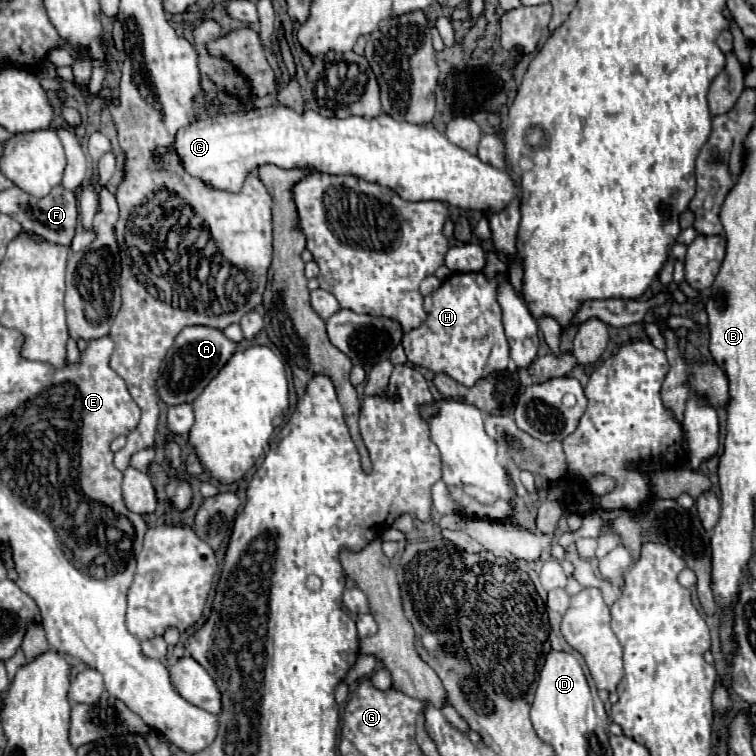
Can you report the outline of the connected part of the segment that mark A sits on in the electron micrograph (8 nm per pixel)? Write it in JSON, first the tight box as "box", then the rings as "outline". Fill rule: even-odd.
{"box":[157,327,237,405],"outline":[[[185,327],[173,347],[167,351],[167,357],[163,359],[159,379],[157,379],[157,391],[159,397],[167,405],[179,405],[179,403],[191,403],[203,387],[217,375],[217,371],[227,363],[227,359],[235,353],[237,343],[229,341],[219,329],[213,327]]]}

